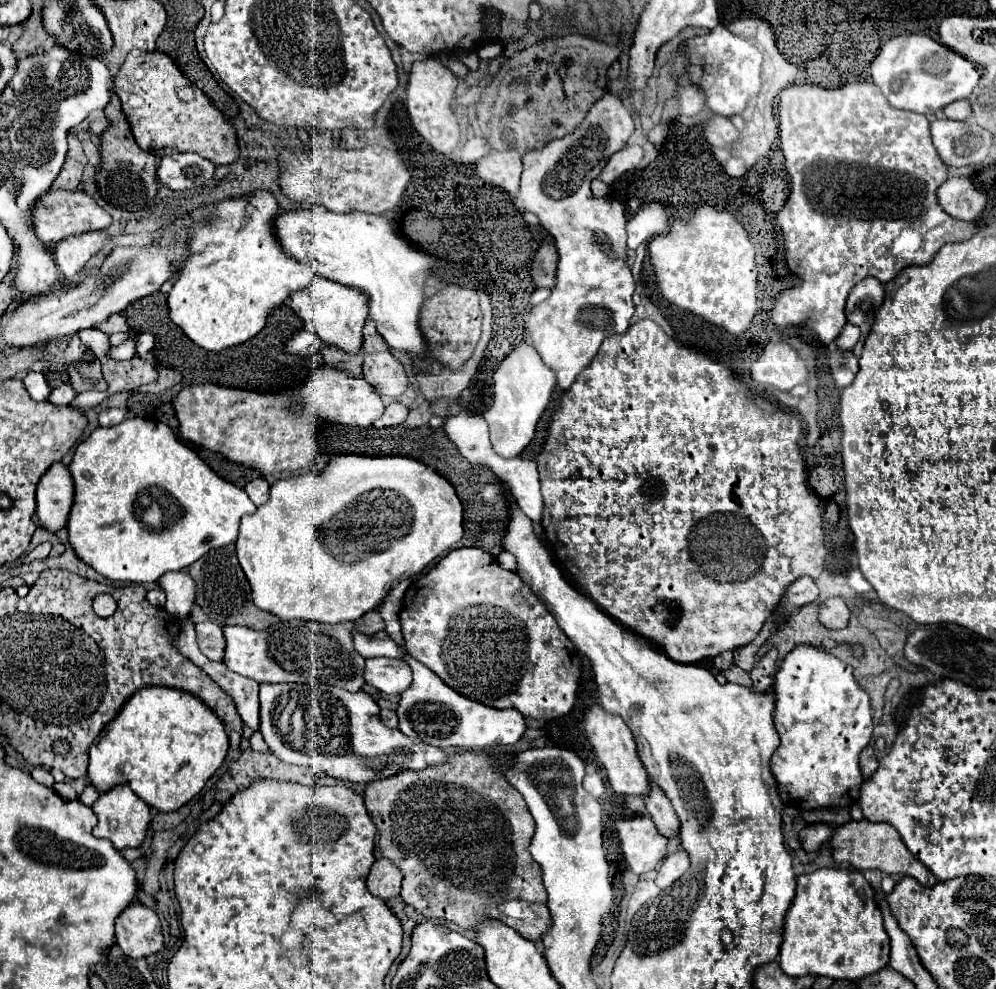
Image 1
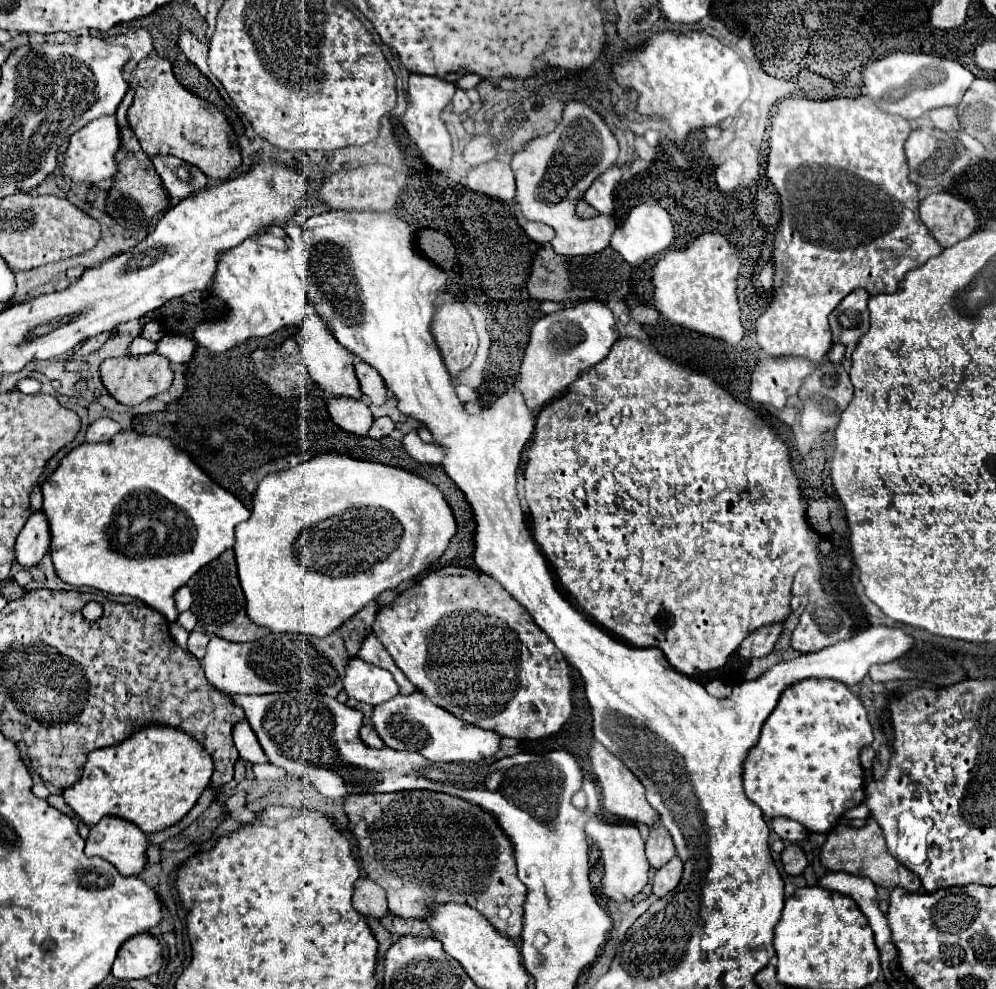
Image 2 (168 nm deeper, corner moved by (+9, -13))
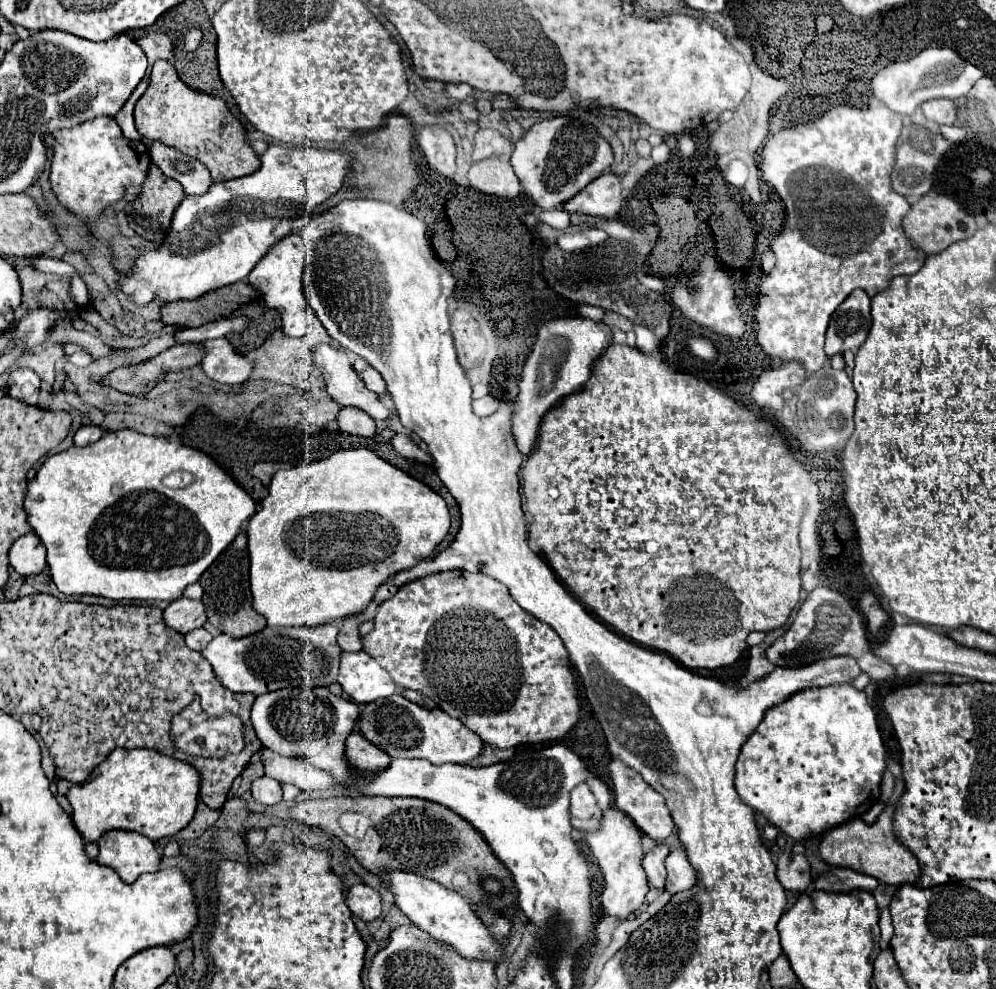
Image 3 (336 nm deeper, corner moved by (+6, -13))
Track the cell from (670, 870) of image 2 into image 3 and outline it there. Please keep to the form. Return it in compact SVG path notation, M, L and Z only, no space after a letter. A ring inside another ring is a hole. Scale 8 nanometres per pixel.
M676 848L676 850L672 850L668 854L668 858L666 858L666 870L668 870L666 890L670 894L688 890L688 888L692 888L696 884L696 870L688 862L684 848Z

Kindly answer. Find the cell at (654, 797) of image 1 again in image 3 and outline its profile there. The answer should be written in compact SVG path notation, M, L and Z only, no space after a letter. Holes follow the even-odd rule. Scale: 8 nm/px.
M658 844L650 854L644 856L644 872L648 876L650 886L664 890L664 882L666 882L666 868L664 868L664 860L668 856L668 846Z

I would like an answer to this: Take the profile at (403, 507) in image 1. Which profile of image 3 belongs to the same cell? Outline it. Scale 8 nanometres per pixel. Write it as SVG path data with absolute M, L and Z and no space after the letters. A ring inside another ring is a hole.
M356 448L356 450L340 450L328 456L326 460L310 462L310 464L300 464L290 470L278 470L272 476L268 496L258 504L256 514L250 518L248 524L248 552L250 552L250 590L254 598L254 610L262 614L268 622L268 626L318 626L326 624L330 620L340 620L350 614L362 612L368 602L372 600L374 592L378 590L380 584L384 584L388 578L392 578L400 570L408 570L416 566L418 562L426 560L432 556L434 548L444 540L450 528L450 514L446 508L446 502L440 494L436 494L432 488L426 484L414 480L400 468L388 464L374 452L366 448Z

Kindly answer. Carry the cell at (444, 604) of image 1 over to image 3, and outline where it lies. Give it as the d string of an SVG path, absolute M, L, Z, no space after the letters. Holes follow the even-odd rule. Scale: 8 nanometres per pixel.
M448 570L448 572L424 576L414 582L408 582L406 586L400 586L398 592L390 600L386 600L378 606L378 612L374 618L374 630L370 634L362 636L362 650L368 652L374 660L380 662L382 668L386 668L390 672L392 680L398 686L398 692L400 690L416 690L416 692L432 698L446 714L450 714L452 718L458 718L468 730L478 734L482 738L482 742L492 744L500 750L520 746L520 744L558 741L564 737L564 734L568 734L572 730L572 726L576 726L578 716L580 716L580 700L578 700L576 682L573 673L570 672L570 666L568 666L570 660L568 660L568 652L566 652L562 640L558 638L558 634L554 630L550 630L550 626L546 626L546 622L542 622L542 620L534 618L532 614L528 614L526 610L522 610L518 606L518 602L514 602L514 598L510 596L508 588L504 584L498 584L490 576L470 574L464 570Z

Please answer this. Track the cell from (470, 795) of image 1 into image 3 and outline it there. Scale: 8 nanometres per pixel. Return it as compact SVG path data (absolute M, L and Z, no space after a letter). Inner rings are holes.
M340 796L340 798L328 798L328 800L304 800L294 808L290 808L290 816L294 820L300 820L308 826L316 826L340 838L368 872L376 870L378 874L384 870L384 866L416 872L440 882L446 888L458 890L474 904L478 904L478 900L482 898L480 878L484 874L496 876L504 886L508 886L506 890L510 892L506 892L502 898L494 898L492 906L506 910L516 904L516 888L512 884L512 876L506 870L506 866L502 866L502 862L494 858L486 840L482 840L482 836L464 818L460 818L446 806L424 802L420 798ZM344 812L358 812L368 816L374 822L374 828L370 828L362 840L348 836L338 824L338 818Z

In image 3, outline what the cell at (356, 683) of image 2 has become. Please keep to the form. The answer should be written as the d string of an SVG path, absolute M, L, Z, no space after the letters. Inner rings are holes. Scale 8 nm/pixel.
M364 650L340 654L338 682L354 702L376 702L396 692L390 674Z

